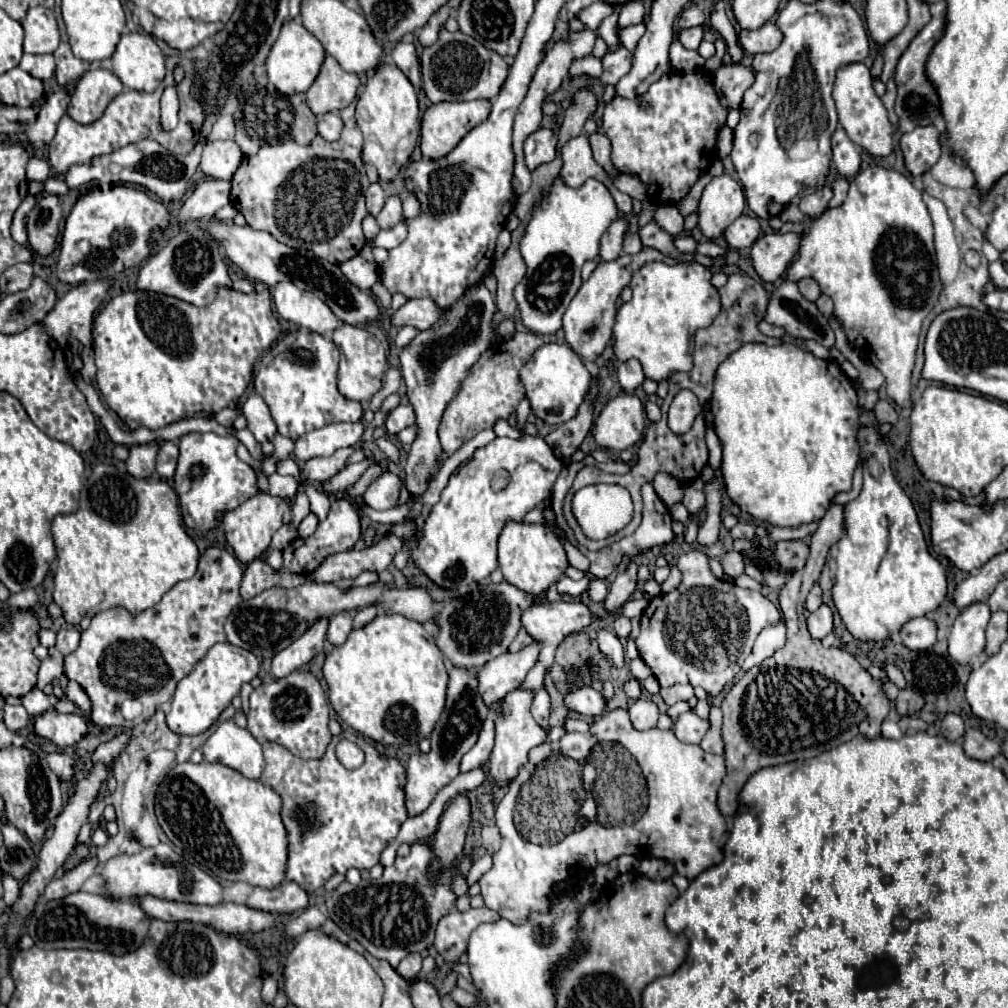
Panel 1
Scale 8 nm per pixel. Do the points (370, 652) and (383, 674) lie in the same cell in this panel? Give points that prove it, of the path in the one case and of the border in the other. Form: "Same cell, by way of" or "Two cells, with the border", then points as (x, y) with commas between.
Same cell, by way of (382, 662)

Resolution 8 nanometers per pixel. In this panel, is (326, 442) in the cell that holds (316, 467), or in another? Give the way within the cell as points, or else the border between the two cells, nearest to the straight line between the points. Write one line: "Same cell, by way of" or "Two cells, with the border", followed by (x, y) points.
Two cells, with the border (301, 464), (311, 460), (311, 458), (331, 456), (331, 454), (334, 454), (341, 448), (354, 447), (356, 449)

